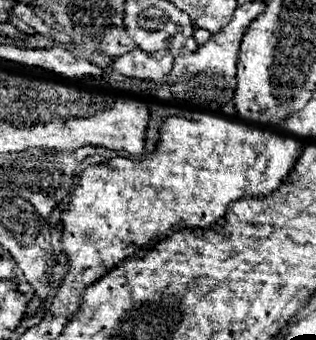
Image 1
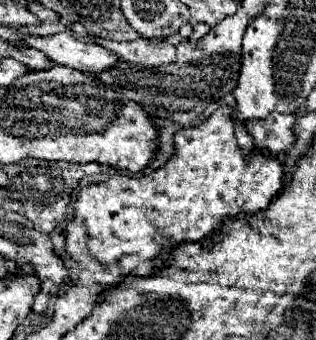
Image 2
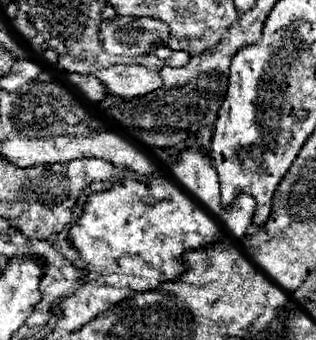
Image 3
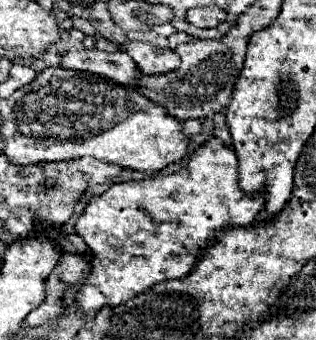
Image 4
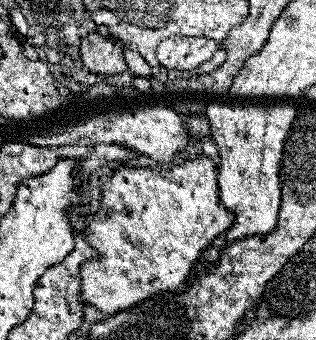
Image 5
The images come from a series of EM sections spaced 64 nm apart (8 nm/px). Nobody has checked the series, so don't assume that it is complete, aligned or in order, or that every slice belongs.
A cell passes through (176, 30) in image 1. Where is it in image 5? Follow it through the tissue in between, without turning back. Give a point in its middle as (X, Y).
(98, 54)

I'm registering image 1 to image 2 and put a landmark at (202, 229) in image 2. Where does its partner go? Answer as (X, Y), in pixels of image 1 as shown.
(204, 218)

